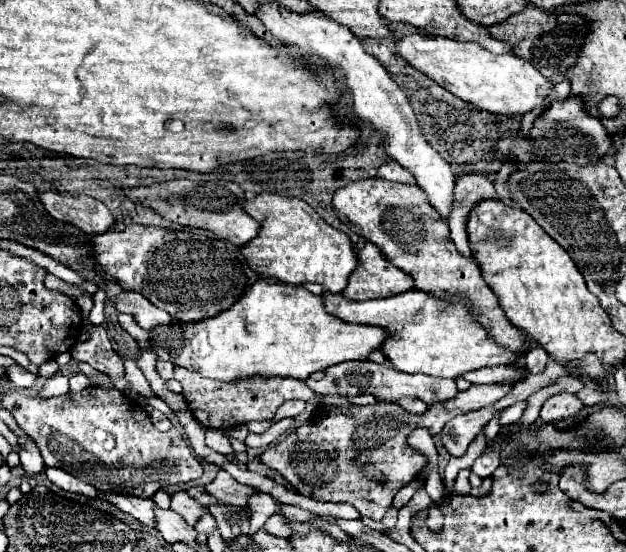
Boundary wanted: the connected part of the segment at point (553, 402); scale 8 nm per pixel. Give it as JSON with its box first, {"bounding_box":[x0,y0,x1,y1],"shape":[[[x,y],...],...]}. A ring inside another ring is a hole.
{"bounding_box":[541,391,583,421],"shape":[[[561,391],[557,395],[551,395],[543,407],[541,407],[541,419],[543,421],[557,421],[557,419],[567,419],[573,417],[579,409],[583,407],[583,403],[579,401],[577,395]]]}

